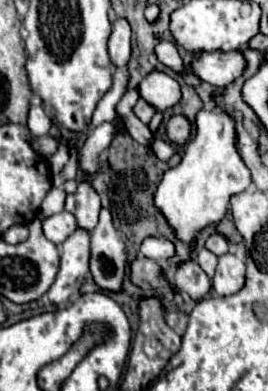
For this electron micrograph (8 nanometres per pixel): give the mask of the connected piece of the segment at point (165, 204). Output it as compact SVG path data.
M201 108L195 118L195 136L187 142L181 164L165 172L155 192L155 204L177 234L173 240L177 254L175 258L167 260L167 264L171 262L177 266L183 260L191 260L189 250L195 244L199 230L207 224L219 222L229 208L229 198L247 190L249 186L251 172L243 164L241 154L237 150L235 120L225 110Z

